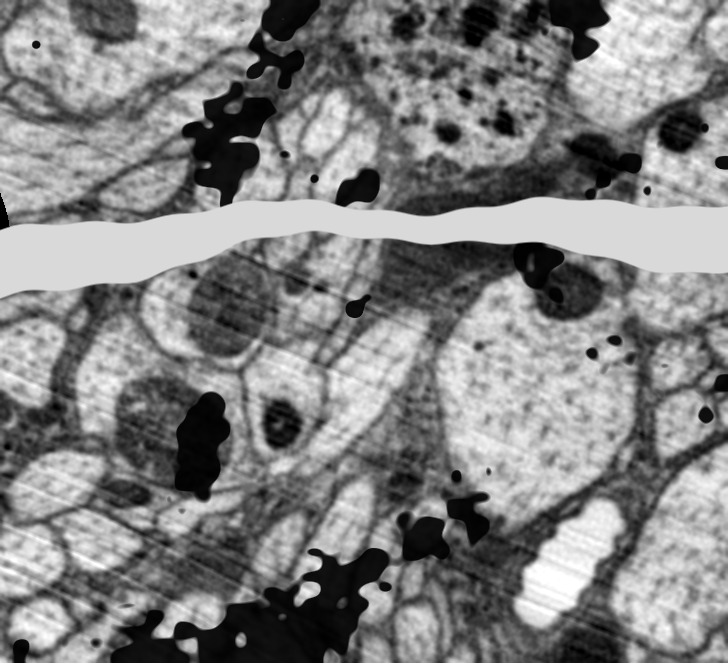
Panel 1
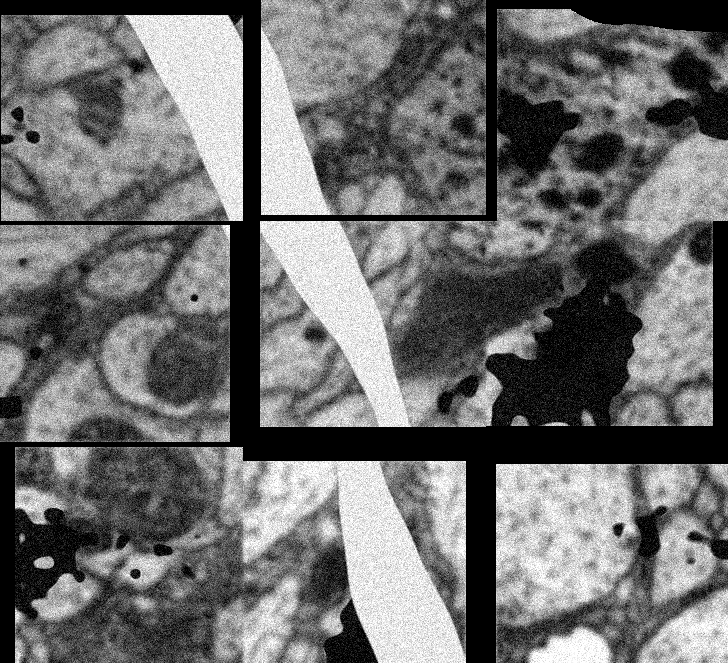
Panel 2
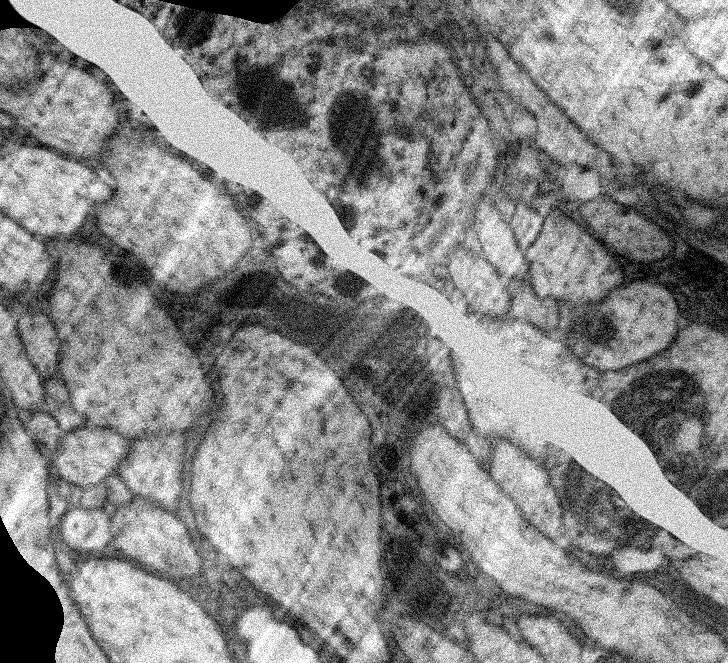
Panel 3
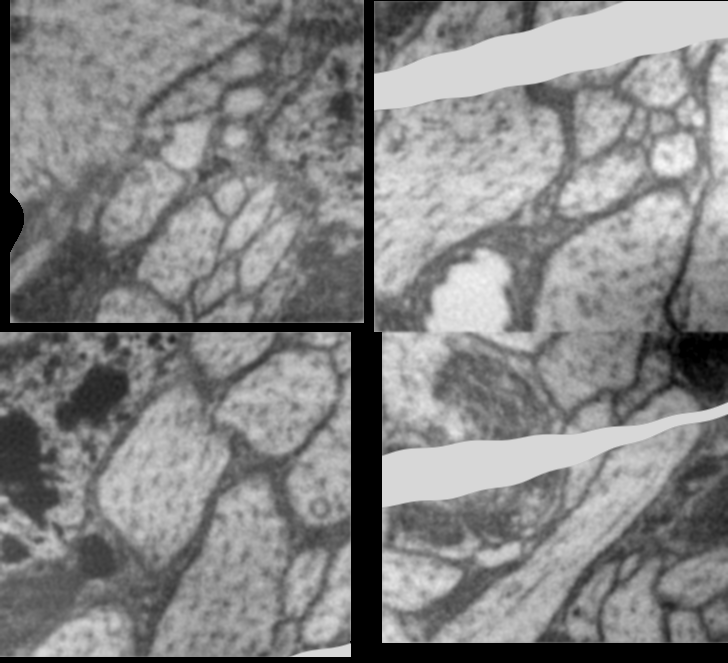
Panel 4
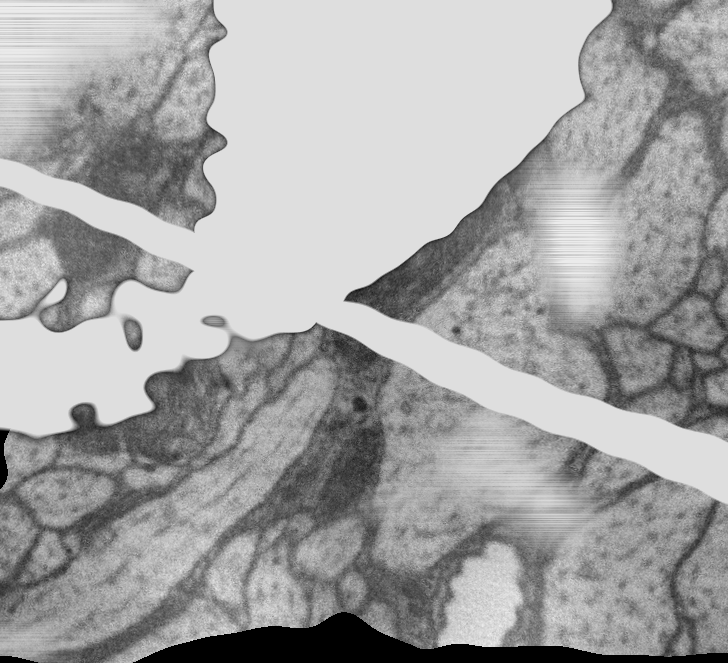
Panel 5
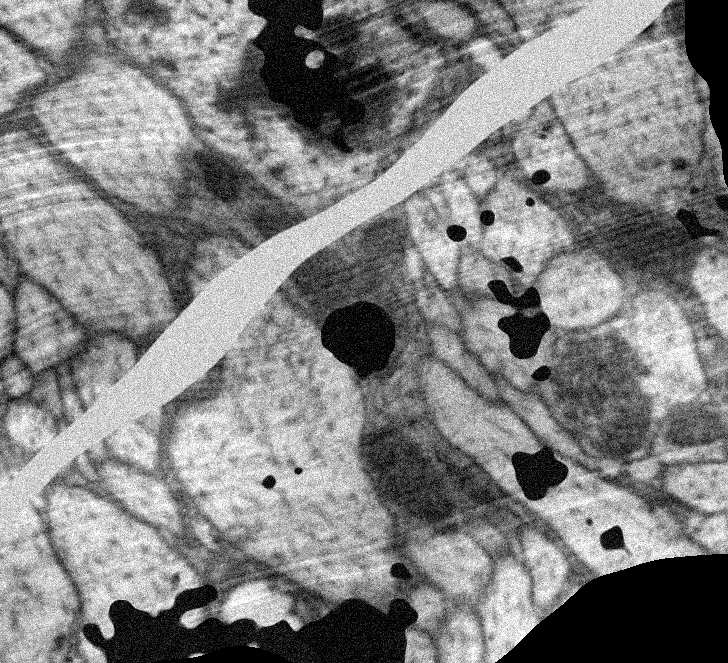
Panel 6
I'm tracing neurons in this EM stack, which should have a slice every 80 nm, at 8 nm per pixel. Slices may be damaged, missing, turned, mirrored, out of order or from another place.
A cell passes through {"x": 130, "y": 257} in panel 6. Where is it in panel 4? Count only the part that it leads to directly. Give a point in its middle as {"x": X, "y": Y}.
{"x": 222, "y": 615}

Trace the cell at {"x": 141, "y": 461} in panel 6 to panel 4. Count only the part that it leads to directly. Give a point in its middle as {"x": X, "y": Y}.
{"x": 600, "y": 117}

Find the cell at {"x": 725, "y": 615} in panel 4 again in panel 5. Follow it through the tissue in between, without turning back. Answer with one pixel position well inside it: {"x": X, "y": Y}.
{"x": 355, "y": 588}

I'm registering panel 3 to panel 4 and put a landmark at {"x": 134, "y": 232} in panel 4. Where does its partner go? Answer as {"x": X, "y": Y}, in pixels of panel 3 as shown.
{"x": 625, "y": 249}

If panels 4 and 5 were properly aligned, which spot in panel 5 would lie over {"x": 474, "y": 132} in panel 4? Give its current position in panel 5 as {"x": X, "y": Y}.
{"x": 505, "y": 351}

